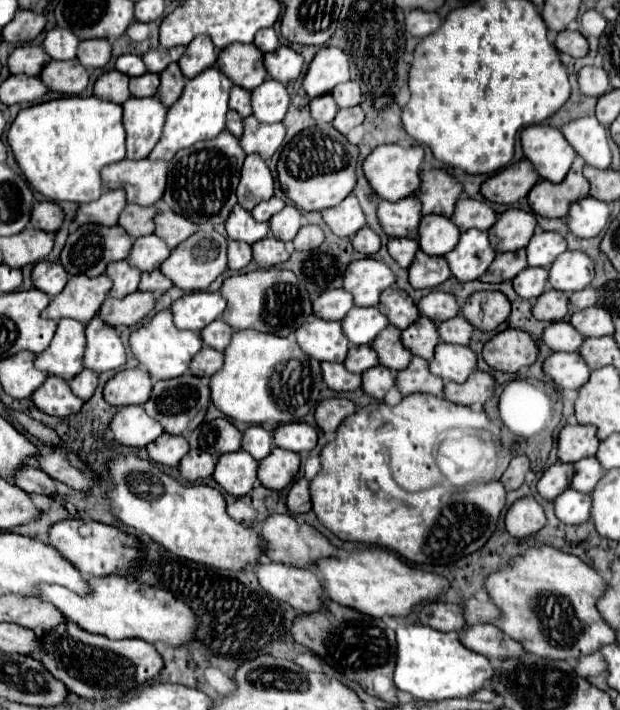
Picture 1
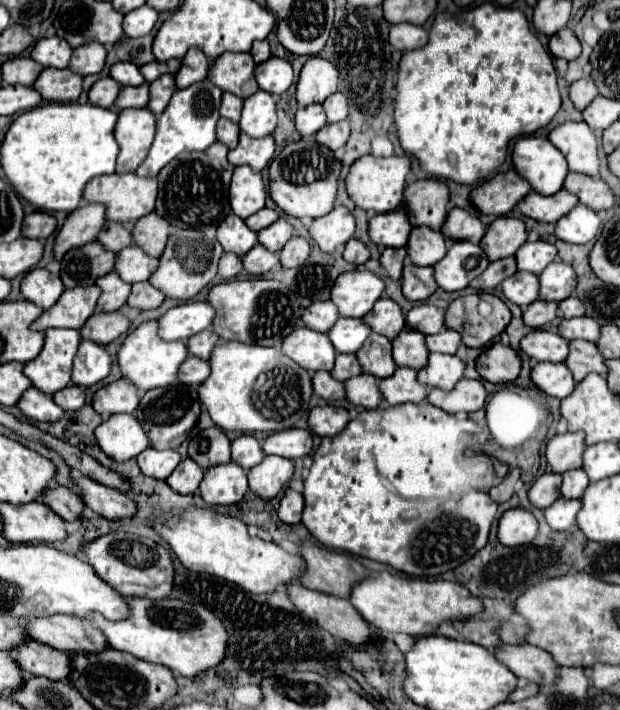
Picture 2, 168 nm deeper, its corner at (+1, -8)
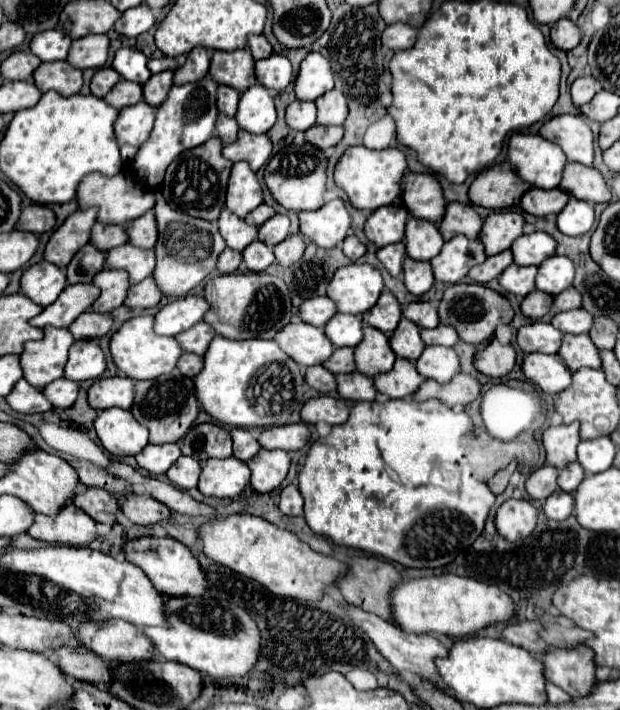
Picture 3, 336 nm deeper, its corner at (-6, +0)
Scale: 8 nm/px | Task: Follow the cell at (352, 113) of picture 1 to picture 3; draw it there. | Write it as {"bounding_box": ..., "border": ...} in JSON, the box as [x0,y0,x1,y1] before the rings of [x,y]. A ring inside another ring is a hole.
{"bounding_box":[305,125,345,149],"border":[[[313,125],[309,131],[305,131],[305,139],[319,149],[327,149],[327,147],[333,147],[341,141],[343,131],[345,131],[343,125],[333,125],[333,127]]]}

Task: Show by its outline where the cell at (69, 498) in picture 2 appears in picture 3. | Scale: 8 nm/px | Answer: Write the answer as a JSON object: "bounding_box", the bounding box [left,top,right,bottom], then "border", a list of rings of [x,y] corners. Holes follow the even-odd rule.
{"bounding_box":[73,487,119,525],"border":[[[93,487],[81,489],[73,495],[73,503],[81,507],[81,511],[85,511],[97,523],[107,523],[107,525],[115,523],[115,511],[119,505],[115,495],[111,495],[105,489],[93,489]]]}

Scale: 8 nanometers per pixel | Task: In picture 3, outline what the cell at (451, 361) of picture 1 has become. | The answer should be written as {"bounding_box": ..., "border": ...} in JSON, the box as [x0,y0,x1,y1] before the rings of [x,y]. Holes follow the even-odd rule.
{"bounding_box":[415,345,459,383],"border":[[[441,345],[425,347],[421,357],[415,361],[415,367],[423,377],[435,379],[439,383],[449,383],[449,379],[459,373],[459,365],[459,355],[451,347]]]}

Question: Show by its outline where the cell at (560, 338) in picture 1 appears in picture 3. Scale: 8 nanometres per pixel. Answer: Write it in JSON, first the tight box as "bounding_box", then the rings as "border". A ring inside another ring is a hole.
{"bounding_box":[517,323,563,353],"border":[[[531,323],[517,331],[517,345],[525,353],[557,353],[563,333],[551,323]]]}

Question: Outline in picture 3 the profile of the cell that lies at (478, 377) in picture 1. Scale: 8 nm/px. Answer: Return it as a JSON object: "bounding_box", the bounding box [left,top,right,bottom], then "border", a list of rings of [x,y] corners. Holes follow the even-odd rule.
{"bounding_box":[415,373,481,407],"border":[[[457,373],[445,385],[437,383],[435,379],[427,379],[415,393],[415,399],[425,401],[425,399],[435,397],[435,399],[441,399],[449,407],[465,407],[473,403],[479,397],[479,393],[481,393],[481,383],[477,381],[477,377]]]}

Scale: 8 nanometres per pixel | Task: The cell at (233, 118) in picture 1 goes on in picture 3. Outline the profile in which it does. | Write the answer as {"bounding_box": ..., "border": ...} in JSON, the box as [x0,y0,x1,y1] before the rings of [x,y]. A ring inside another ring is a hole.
{"bounding_box":[217,115,239,145],"border":[[[219,115],[217,117],[217,135],[219,135],[219,139],[225,143],[225,145],[229,145],[229,143],[233,143],[235,139],[237,139],[237,133],[239,133],[239,125],[237,125],[237,121],[233,119],[233,117],[227,117],[227,115]]]}

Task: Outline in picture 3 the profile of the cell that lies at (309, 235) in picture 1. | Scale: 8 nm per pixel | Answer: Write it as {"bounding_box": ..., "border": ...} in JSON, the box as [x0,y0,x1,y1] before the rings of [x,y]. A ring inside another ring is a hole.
{"bounding_box":[275,235,305,267],"border":[[[289,235],[285,241],[281,241],[277,247],[275,247],[275,259],[279,265],[283,267],[289,267],[293,263],[297,263],[303,253],[305,253],[305,239],[301,235]]]}

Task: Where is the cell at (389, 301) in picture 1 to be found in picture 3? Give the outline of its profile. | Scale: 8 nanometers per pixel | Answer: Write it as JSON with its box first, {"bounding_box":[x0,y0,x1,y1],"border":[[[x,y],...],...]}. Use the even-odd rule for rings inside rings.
{"bounding_box":[363,291,403,333],"border":[[[383,291],[377,305],[371,307],[367,313],[363,313],[363,321],[371,327],[377,327],[383,333],[389,333],[389,331],[397,329],[401,315],[403,315],[403,311],[401,311],[397,297],[389,291]]]}

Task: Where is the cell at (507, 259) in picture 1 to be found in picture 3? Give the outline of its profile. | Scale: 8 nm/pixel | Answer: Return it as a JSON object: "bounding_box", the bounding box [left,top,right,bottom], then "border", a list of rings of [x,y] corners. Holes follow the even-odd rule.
{"bounding_box":[469,251,513,283],"border":[[[503,251],[503,253],[499,253],[499,255],[487,257],[485,263],[473,267],[473,269],[469,271],[469,277],[471,277],[473,281],[477,281],[477,283],[489,283],[491,279],[497,279],[497,277],[505,271],[505,267],[509,267],[511,263],[513,263],[511,251]]]}

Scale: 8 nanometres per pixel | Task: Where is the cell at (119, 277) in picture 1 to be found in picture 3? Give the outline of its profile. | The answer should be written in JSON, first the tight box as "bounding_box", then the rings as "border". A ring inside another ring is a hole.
{"bounding_box":[91,269,131,313],"border":[[[103,269],[93,279],[93,283],[101,289],[101,295],[93,303],[91,309],[99,311],[99,313],[111,313],[119,305],[123,305],[123,301],[127,297],[127,291],[131,287],[127,271],[123,271],[123,269]]]}

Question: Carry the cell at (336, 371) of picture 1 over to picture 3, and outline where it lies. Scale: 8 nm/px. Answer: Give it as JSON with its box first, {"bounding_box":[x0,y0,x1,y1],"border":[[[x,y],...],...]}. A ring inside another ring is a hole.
{"bounding_box":[305,365,337,393],"border":[[[323,365],[309,367],[305,373],[305,381],[309,387],[317,389],[319,393],[335,393],[337,391],[337,379],[331,371],[327,371]]]}

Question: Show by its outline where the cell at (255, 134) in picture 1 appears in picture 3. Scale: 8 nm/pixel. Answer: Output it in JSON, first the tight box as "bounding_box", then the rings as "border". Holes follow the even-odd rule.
{"bounding_box":[223,131,273,171],"border":[[[239,131],[237,141],[223,147],[223,155],[229,161],[233,163],[247,161],[253,171],[259,171],[269,161],[271,151],[273,151],[273,143],[265,133],[253,135],[249,131]]]}

